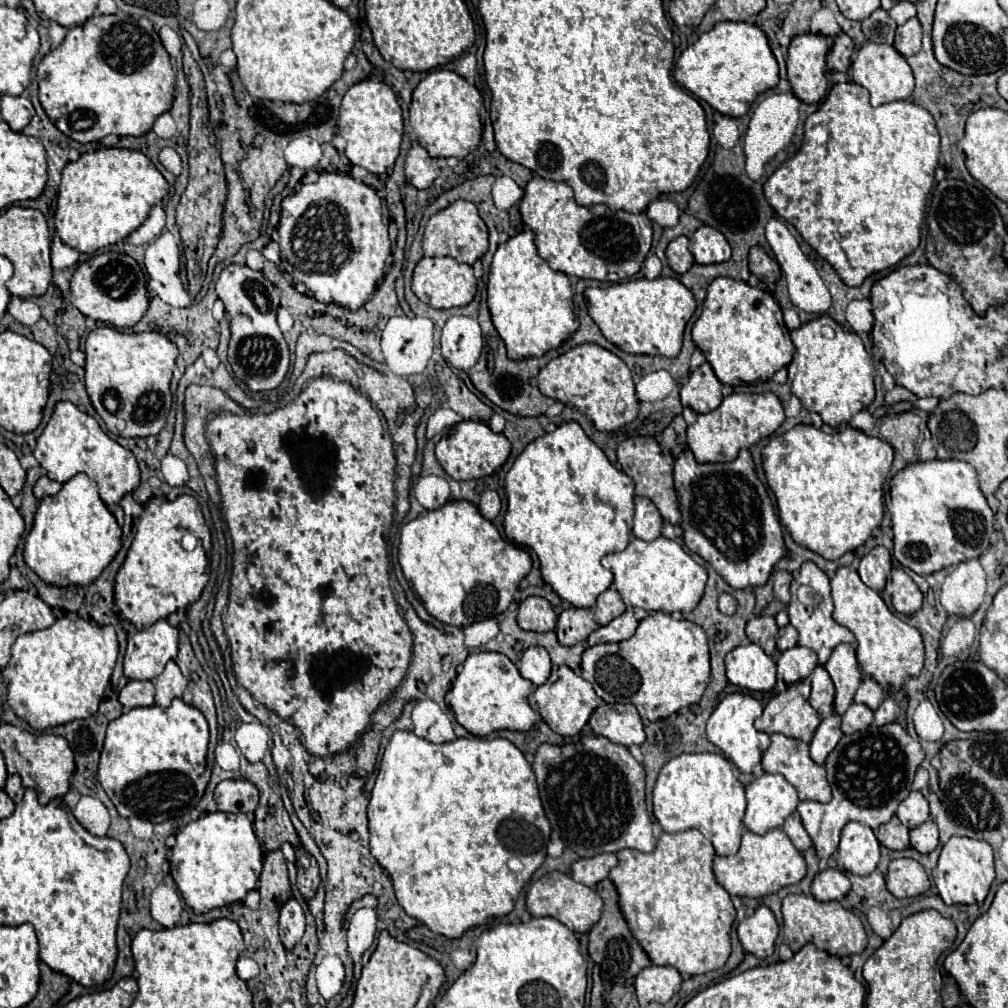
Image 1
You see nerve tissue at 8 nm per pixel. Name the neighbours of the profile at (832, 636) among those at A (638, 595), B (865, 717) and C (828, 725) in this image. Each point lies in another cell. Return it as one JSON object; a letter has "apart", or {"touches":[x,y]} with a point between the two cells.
{"A":"apart","B":"apart","C":"apart"}

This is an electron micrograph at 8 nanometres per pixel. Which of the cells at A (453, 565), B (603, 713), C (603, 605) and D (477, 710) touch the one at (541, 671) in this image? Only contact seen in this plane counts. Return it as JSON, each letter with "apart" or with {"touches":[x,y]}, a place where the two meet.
{"A":"apart","B":"apart","C":"apart","D":{"touches":[525,677]}}

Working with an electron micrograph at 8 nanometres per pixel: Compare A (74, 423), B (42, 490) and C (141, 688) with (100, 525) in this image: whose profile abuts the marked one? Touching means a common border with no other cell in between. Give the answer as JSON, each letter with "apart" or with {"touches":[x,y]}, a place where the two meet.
{"A":{"touches":[95,483]},"B":{"touches":[53,494]},"C":"apart"}

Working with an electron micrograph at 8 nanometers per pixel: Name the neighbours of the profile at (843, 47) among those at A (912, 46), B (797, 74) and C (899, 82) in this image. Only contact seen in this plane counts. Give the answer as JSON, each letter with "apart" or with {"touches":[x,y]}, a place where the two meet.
{"A":"apart","B":{"touches":[828,53]},"C":{"touches":[850,61]}}

